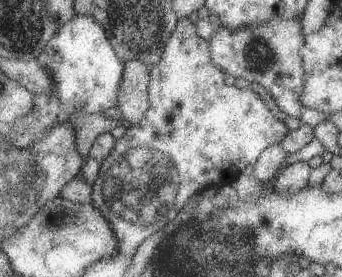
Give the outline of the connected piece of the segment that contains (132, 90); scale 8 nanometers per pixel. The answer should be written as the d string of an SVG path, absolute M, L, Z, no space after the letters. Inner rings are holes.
M138 59L128 61L126 65L118 108L122 111L123 118L134 126L146 116L151 107L149 86L152 67Z

